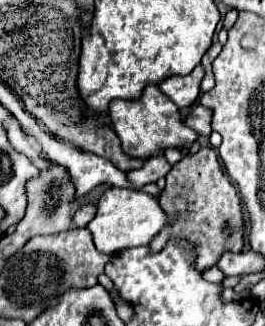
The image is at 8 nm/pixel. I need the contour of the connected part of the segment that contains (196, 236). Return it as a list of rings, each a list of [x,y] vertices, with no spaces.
[[[201,148],[197,154],[185,156],[177,162],[167,174],[165,192],[159,198],[159,204],[167,214],[175,214],[175,222],[165,226],[153,240],[151,250],[161,250],[171,238],[185,238],[197,250],[197,268],[209,270],[215,266],[223,252],[241,252],[243,250],[243,210],[239,190],[231,184],[229,176],[221,170],[217,152],[213,148]]]

